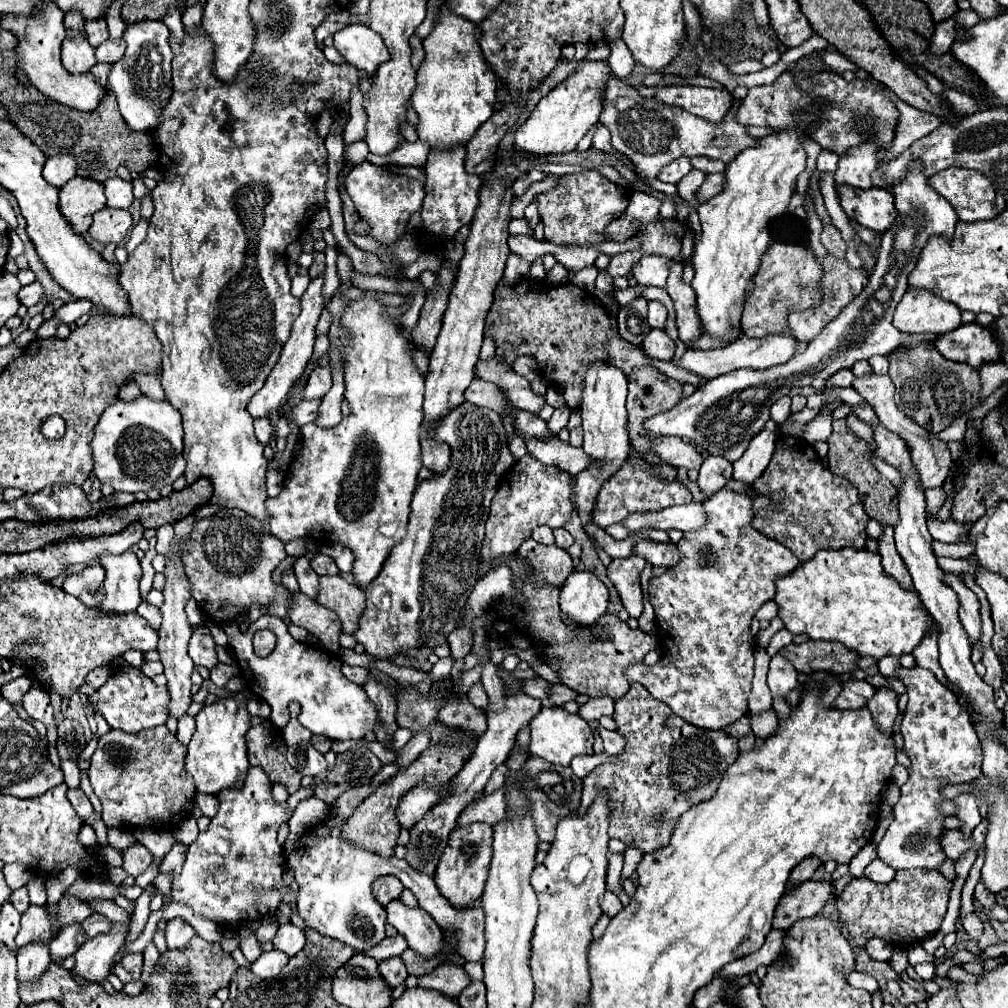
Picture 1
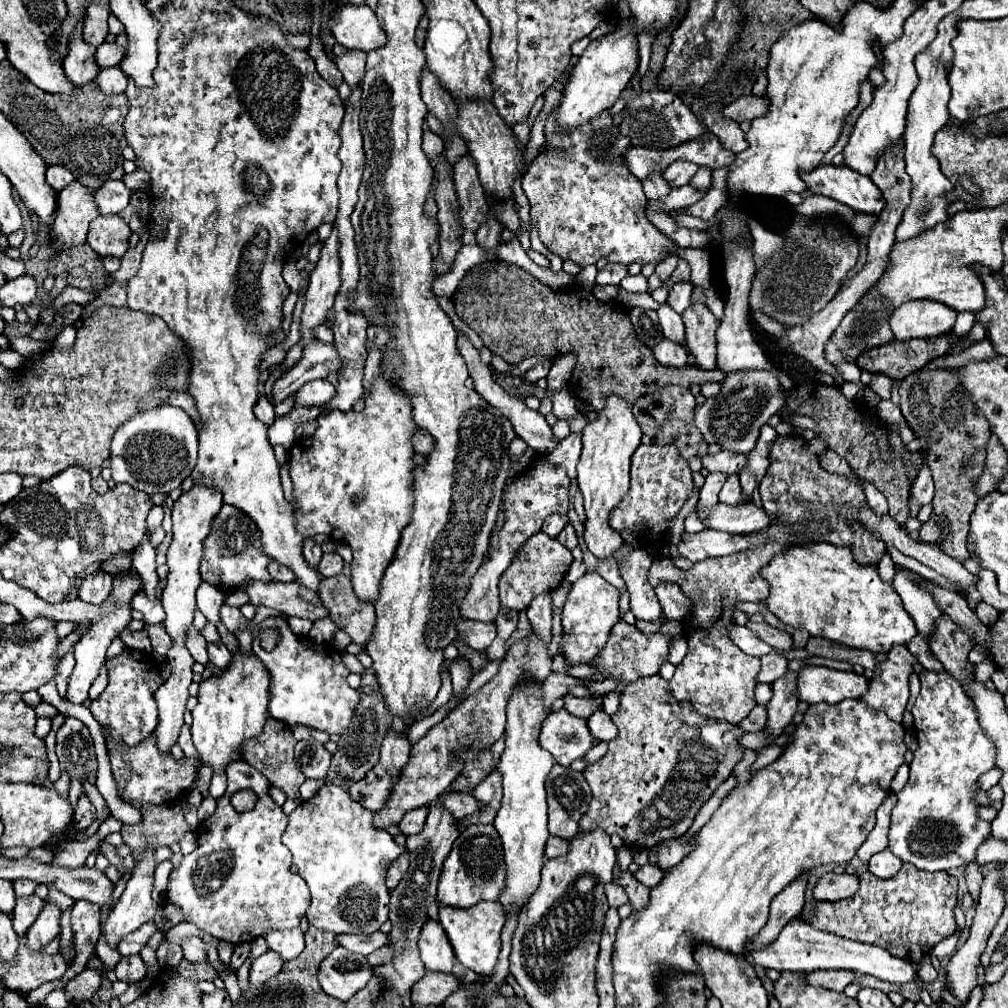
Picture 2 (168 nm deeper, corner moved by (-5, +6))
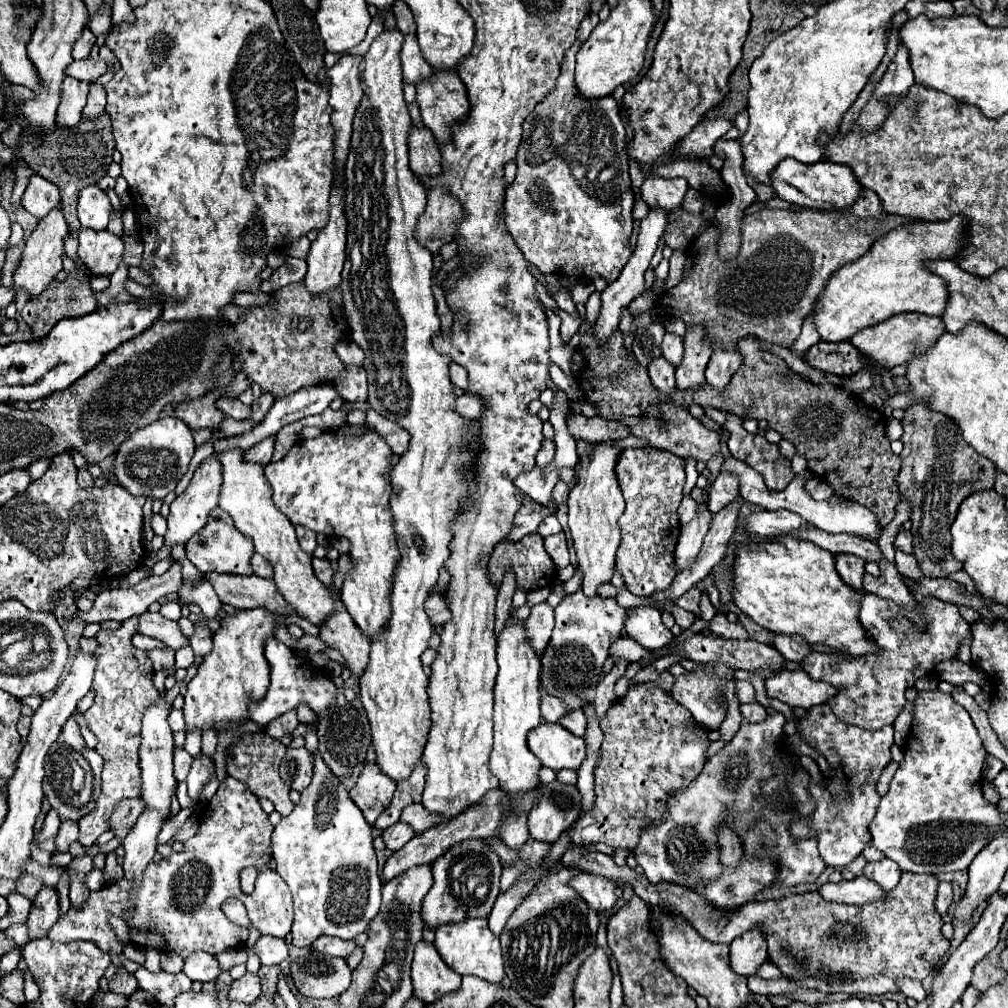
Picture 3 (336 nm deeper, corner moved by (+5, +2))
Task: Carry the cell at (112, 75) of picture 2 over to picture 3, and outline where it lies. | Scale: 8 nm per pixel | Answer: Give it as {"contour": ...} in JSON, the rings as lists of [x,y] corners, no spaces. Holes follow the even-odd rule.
{"contour":[[[90,84],[90,94],[88,94],[88,102],[82,110],[84,118],[86,120],[96,120],[98,116],[104,114],[104,106],[106,106],[106,94],[104,94],[104,88],[102,86],[96,86],[96,84]]]}

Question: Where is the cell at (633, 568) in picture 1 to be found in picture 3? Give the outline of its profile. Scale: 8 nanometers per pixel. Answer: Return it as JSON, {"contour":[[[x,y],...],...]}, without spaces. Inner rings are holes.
{"contour":[[[632,608],[624,630],[632,640],[652,652],[668,646],[674,638],[674,634],[662,624],[658,608]]]}

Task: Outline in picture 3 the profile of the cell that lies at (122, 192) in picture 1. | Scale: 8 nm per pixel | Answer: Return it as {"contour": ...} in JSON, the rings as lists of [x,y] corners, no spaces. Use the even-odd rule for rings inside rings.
{"contour":[[[86,186],[78,196],[78,220],[82,228],[90,230],[106,230],[110,218],[112,204],[104,190],[98,186]]]}

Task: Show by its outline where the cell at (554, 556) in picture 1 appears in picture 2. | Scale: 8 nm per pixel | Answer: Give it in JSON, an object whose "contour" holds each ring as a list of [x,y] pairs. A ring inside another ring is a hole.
{"contour":[[[544,532],[534,534],[524,546],[520,546],[520,550],[516,552],[514,562],[504,570],[504,574],[500,576],[500,604],[504,608],[510,610],[526,610],[530,606],[530,602],[534,600],[534,596],[538,594],[546,594],[552,592],[560,586],[560,582],[564,580],[570,564],[572,564],[572,554],[566,546],[562,546],[556,538],[552,540],[550,536],[546,536]]]}

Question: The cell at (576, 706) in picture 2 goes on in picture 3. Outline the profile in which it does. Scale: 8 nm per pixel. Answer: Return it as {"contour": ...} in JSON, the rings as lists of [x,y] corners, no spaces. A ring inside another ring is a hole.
{"contour":[[[542,694],[540,712],[542,712],[542,718],[544,718],[546,722],[558,722],[560,716],[564,716],[568,710],[566,710],[566,706],[562,704],[562,700],[558,700],[558,698],[554,698],[554,696],[548,696],[548,694]]]}

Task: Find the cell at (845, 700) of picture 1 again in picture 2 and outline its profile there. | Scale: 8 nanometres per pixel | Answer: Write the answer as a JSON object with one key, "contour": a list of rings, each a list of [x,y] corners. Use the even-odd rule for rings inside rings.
{"contour":[[[806,666],[798,672],[798,698],[808,704],[838,704],[846,698],[862,698],[866,690],[868,678],[864,674],[826,666]]]}

